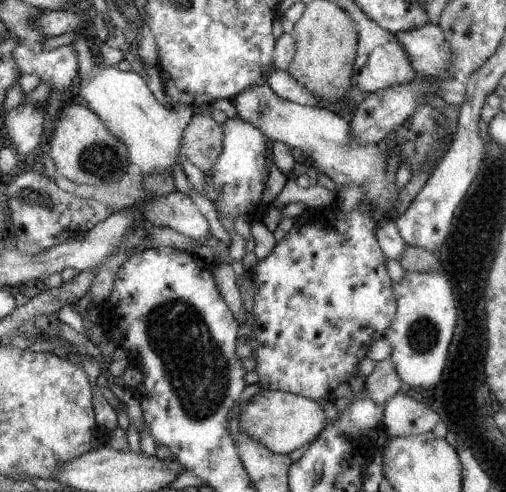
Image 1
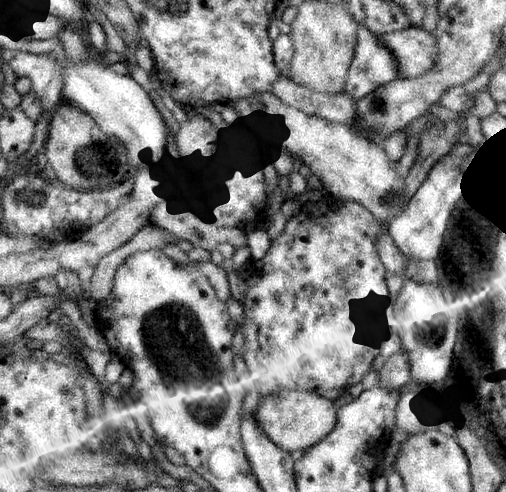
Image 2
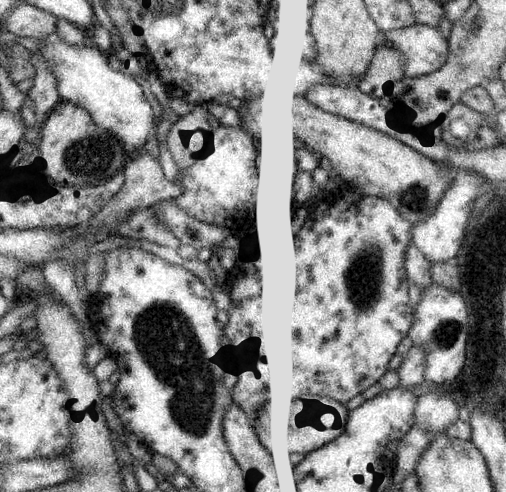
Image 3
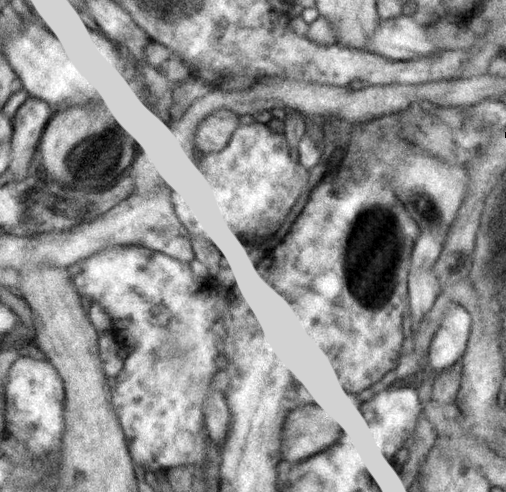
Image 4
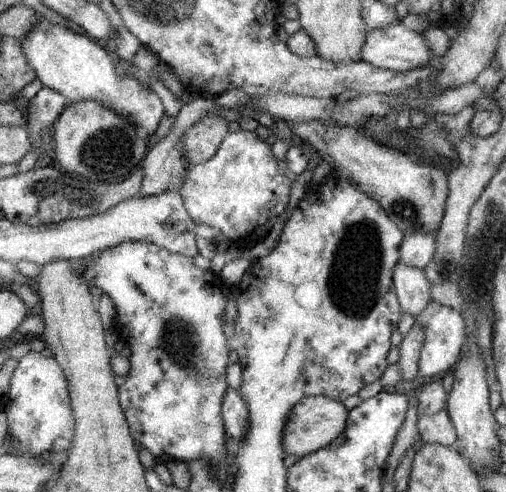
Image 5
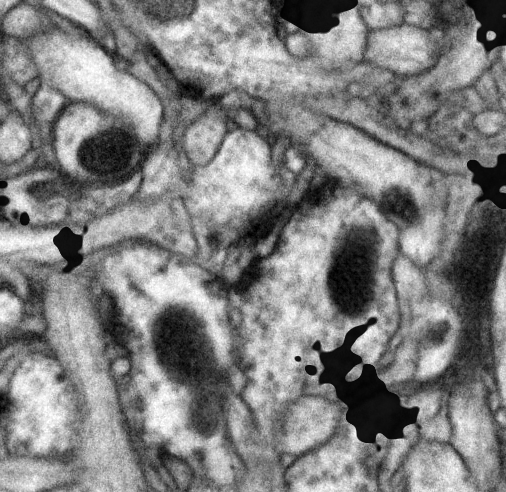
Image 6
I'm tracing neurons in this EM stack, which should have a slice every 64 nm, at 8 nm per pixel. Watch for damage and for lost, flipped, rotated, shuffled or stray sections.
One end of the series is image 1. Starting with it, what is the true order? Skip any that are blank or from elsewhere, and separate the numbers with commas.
1, 2, 3, 6, 5, 4

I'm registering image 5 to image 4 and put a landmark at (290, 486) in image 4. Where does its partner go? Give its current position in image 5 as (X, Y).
(299, 480)

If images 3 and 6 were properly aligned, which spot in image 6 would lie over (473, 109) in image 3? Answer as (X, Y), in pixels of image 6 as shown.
(461, 109)

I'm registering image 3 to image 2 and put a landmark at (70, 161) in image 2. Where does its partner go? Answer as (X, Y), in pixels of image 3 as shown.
(60, 158)

